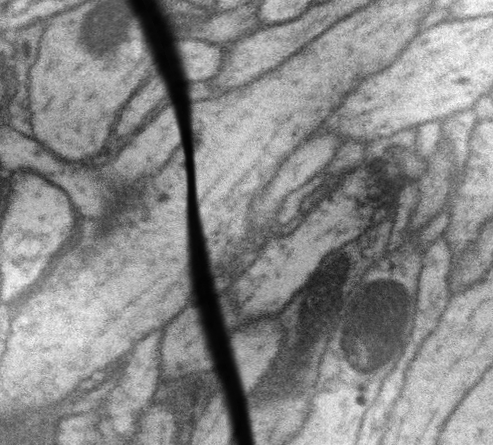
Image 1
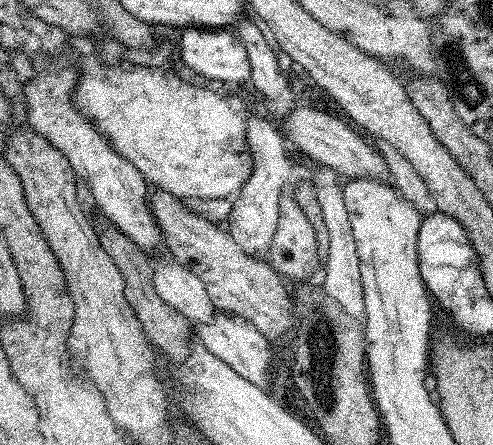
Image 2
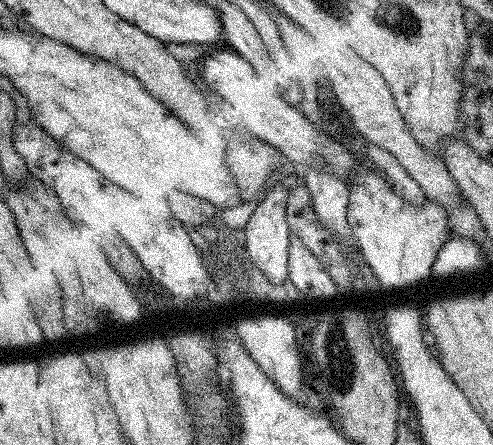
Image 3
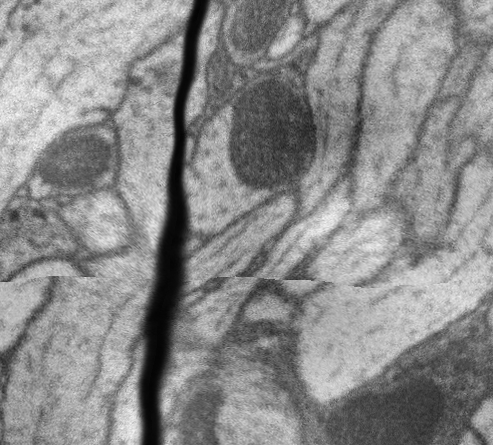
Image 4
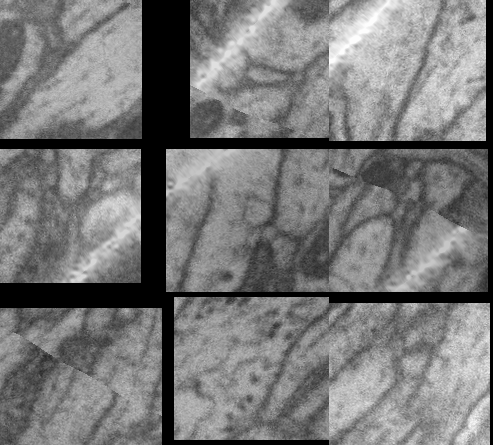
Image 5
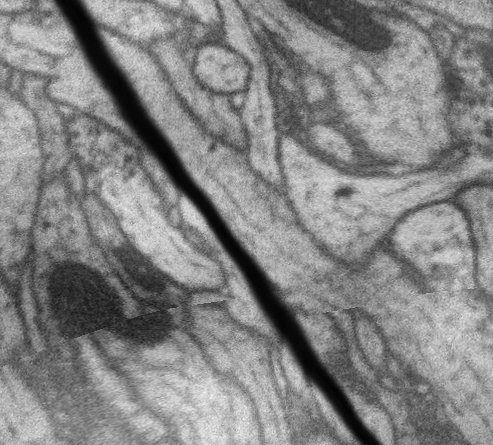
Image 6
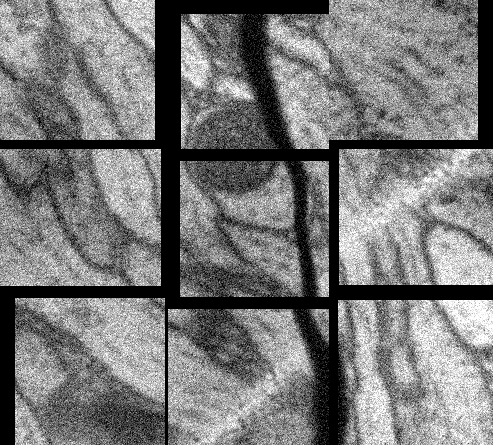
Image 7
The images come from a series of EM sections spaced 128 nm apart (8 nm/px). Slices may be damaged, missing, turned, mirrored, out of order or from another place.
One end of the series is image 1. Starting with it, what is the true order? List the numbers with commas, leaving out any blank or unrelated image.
1, 6, 3, 2, 5, 7, 4

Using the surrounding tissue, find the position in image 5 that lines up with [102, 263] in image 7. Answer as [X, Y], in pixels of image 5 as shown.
[387, 436]

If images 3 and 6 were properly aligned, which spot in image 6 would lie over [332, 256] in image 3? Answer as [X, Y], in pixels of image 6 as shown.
[278, 259]

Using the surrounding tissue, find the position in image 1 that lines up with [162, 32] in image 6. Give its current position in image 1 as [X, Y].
[283, 26]

